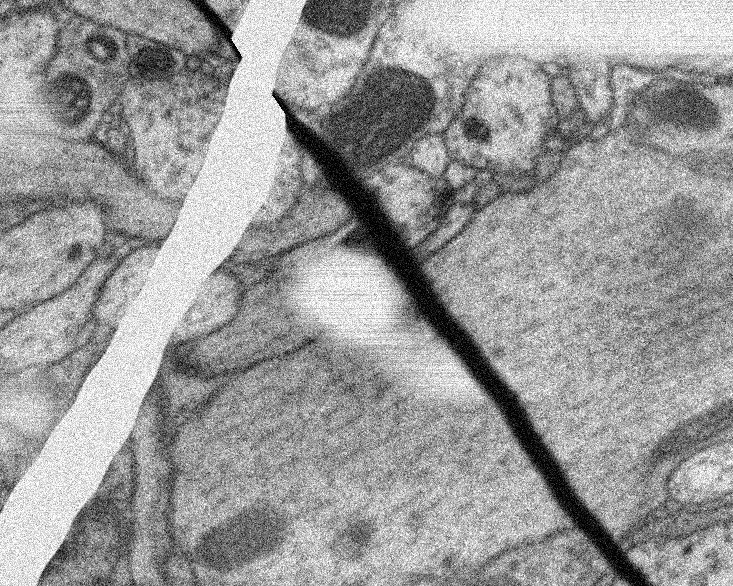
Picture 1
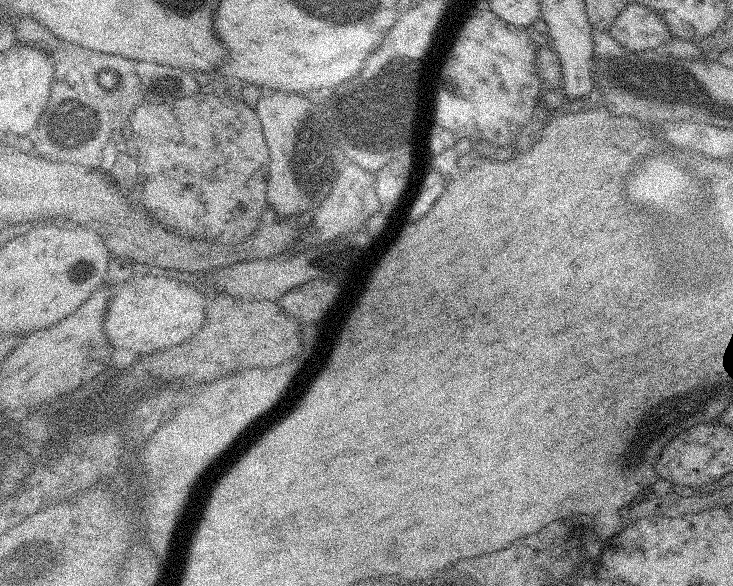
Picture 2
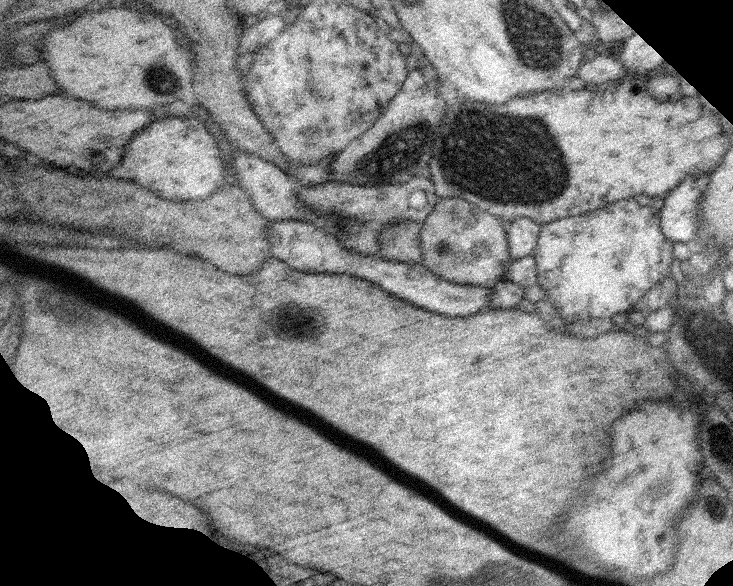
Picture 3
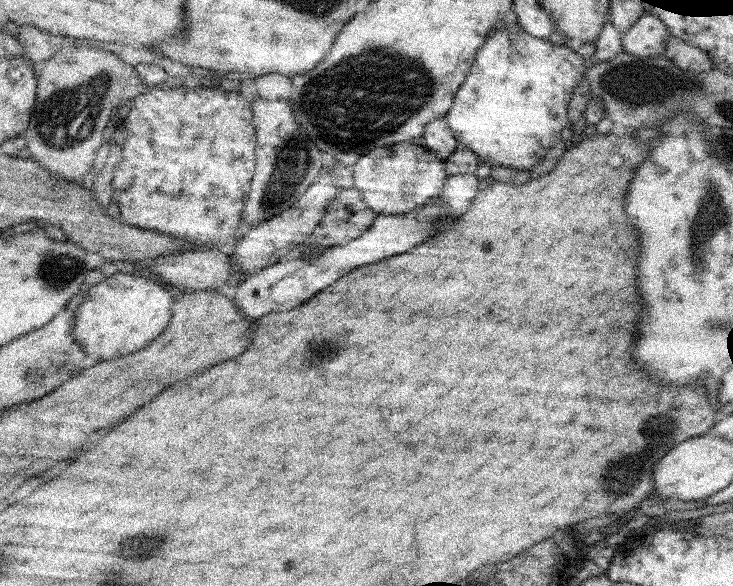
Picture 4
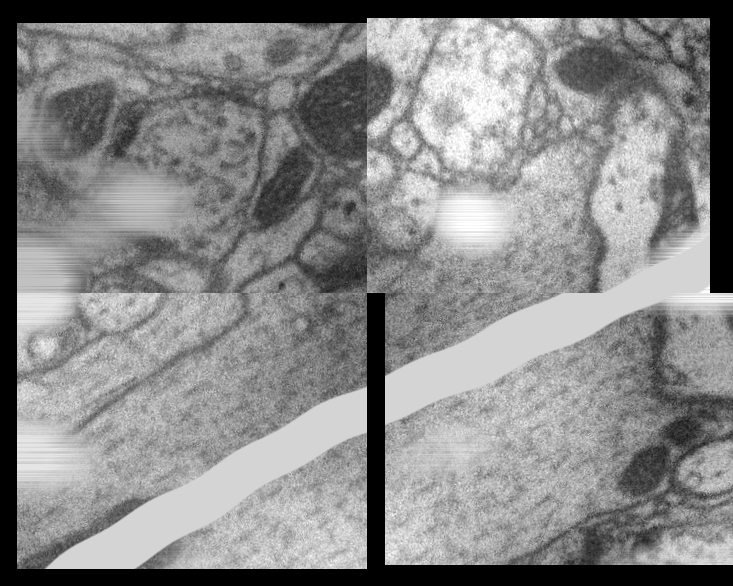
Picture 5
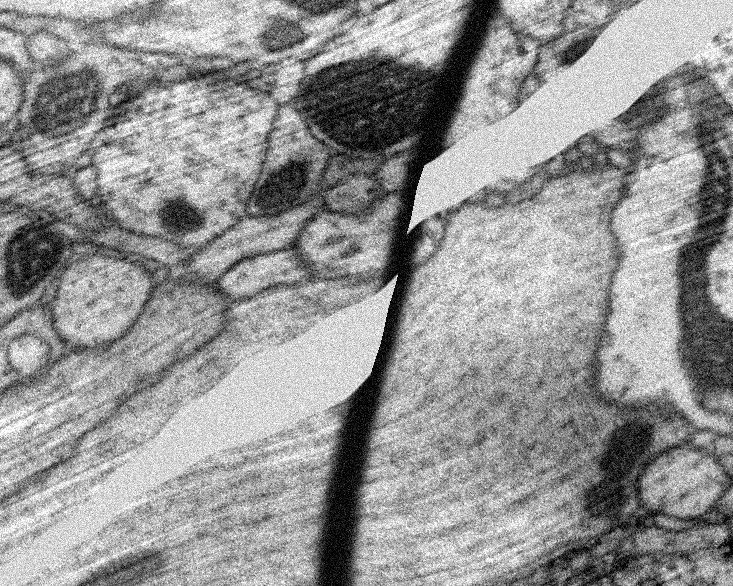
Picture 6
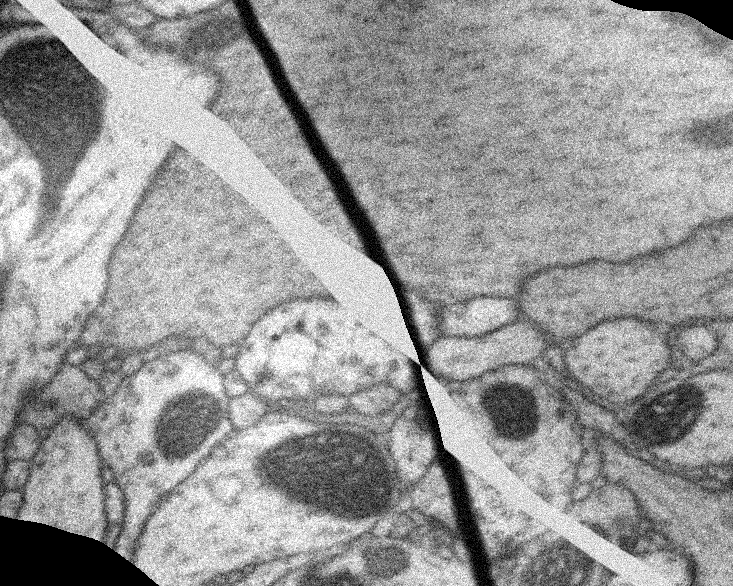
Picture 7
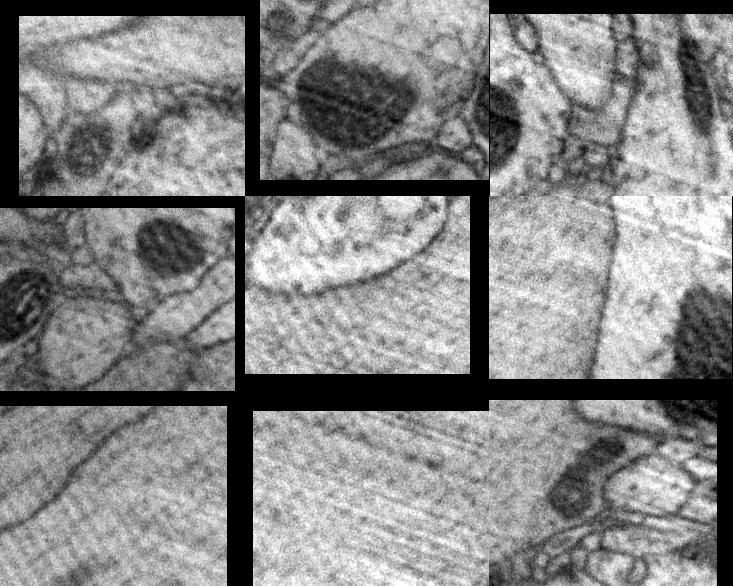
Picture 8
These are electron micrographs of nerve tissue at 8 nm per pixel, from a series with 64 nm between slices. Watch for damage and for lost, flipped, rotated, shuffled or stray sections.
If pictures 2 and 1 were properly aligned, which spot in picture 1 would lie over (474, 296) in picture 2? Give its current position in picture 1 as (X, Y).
(485, 332)

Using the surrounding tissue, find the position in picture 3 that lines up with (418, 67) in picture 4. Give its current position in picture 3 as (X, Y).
(555, 171)

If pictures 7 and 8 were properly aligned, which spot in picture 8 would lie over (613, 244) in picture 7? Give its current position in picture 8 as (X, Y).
(131, 440)

